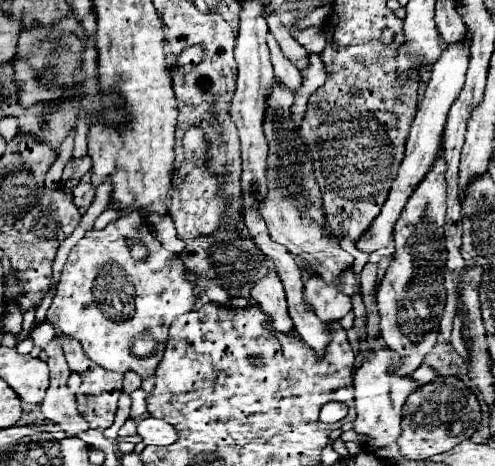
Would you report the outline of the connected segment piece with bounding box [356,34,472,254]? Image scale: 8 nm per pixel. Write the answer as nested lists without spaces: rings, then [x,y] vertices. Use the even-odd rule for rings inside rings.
[[[466,34],[464,40],[454,42],[454,44],[446,44],[442,48],[440,58],[436,60],[434,68],[432,68],[432,78],[424,90],[424,96],[418,102],[418,114],[412,122],[412,130],[406,142],[406,154],[400,166],[400,172],[392,184],[392,190],[388,194],[388,200],[380,212],[380,216],[372,222],[370,230],[356,242],[356,248],[370,254],[374,250],[384,248],[390,242],[392,236],[392,226],[396,224],[396,220],[400,218],[400,212],[404,210],[410,194],[416,190],[416,186],[424,180],[426,172],[430,172],[434,160],[438,158],[438,152],[442,148],[442,134],[444,134],[444,126],[446,126],[446,118],[448,118],[448,110],[454,104],[454,100],[458,98],[462,86],[464,86],[464,78],[466,78],[466,70],[468,70],[468,62],[470,62],[470,34]]]

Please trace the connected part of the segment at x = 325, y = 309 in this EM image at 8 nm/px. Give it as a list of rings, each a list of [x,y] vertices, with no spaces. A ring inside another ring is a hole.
[[[312,276],[304,286],[304,300],[322,322],[340,320],[352,310],[352,300],[338,290],[338,286]]]

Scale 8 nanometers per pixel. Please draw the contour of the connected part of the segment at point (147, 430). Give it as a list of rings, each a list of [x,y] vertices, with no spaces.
[[[146,416],[138,420],[138,434],[144,438],[144,444],[154,446],[170,446],[178,440],[178,432],[174,426],[170,426],[164,420],[156,420],[152,416]]]

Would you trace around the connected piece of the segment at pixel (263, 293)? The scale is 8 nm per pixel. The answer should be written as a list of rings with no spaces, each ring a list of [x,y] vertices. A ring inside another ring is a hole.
[[[270,268],[270,274],[262,278],[262,282],[256,282],[252,286],[252,302],[260,306],[260,310],[268,316],[276,332],[288,334],[294,330],[292,318],[286,308],[286,296],[284,296],[284,286],[280,278],[276,276],[274,268]]]

